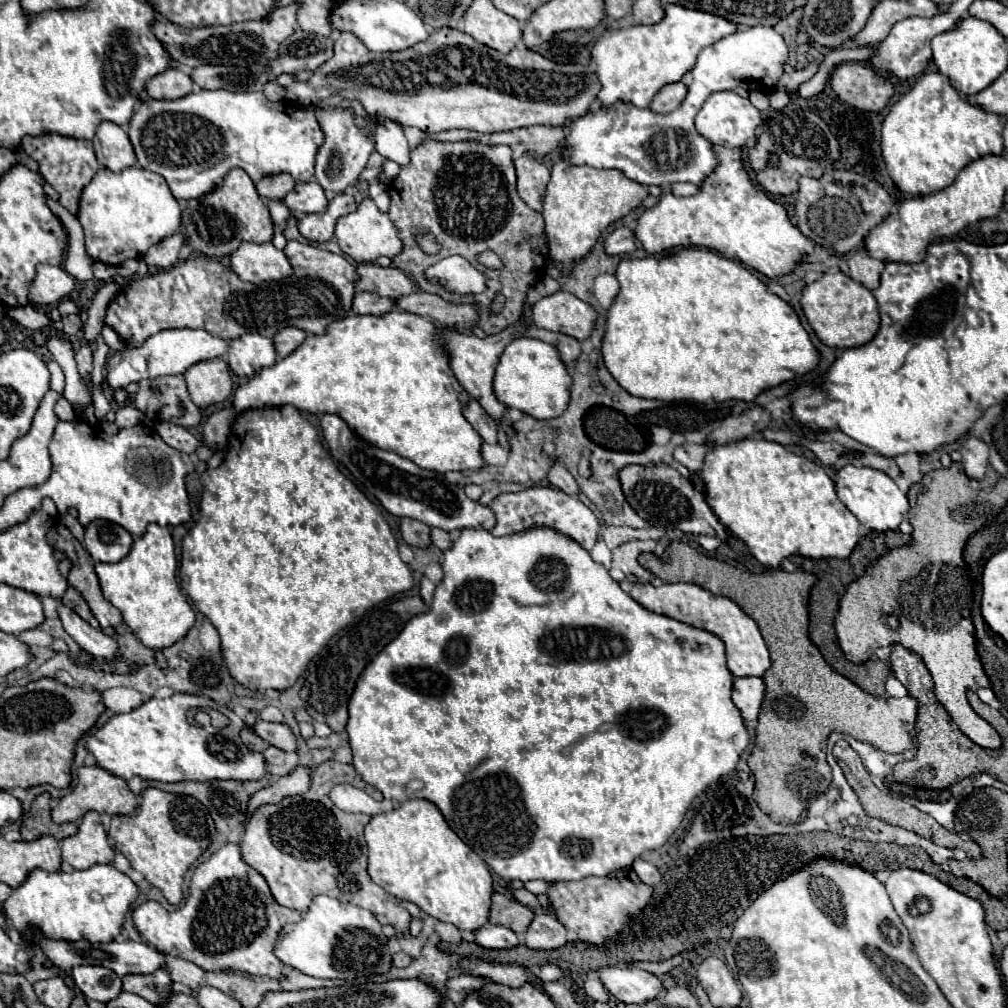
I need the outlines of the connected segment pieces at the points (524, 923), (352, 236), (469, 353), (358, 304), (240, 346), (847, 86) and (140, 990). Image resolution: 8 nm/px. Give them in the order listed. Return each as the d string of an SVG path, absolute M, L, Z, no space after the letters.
M493 893L491 899L491 909L489 909L489 921L495 925L505 925L511 931L515 931L517 935L523 935L529 927L529 923L533 921L535 913L521 905L517 899L513 897L505 897L501 893Z
M363 199L353 213L349 213L349 215L341 217L341 221L337 221L335 239L337 239L339 247L343 249L343 253L349 255L357 263L375 263L375 259L381 255L393 259L403 249L403 243L399 239L399 229L393 225L393 221L389 219L387 213L379 211L379 207L375 205L373 199Z
M523 315L517 323L513 323L511 327L503 329L501 333L497 335L489 335L485 339L479 339L477 335L473 333L465 333L465 331L449 331L449 329L443 329L443 335L445 335L445 349L449 351L449 357L451 357L451 369L457 377L457 381L463 385L463 389L479 401L479 405L491 415L491 419L499 421L503 427L507 427L507 431L515 431L513 429L513 423L507 421L507 407L503 403L497 401L495 393L493 393L493 375L495 375L495 367L497 367L497 361L503 353L503 349L517 337L517 335L523 335L523 331L531 325L531 321L525 321Z
M357 293L353 299L353 313L369 313L369 315L385 315L391 309L395 309L395 299L381 297L377 293Z
M247 333L245 337L237 337L229 343L229 351L225 357L231 373L239 377L253 377L263 367L269 367L277 361L277 353L273 341L259 333Z
M839 63L829 77L829 85L839 103L867 113L885 109L895 93L895 85L889 79L863 63Z
M157 969L149 975L125 975L123 977L123 991L135 993L147 999L153 1005L163 1003L171 995L171 977L165 969Z

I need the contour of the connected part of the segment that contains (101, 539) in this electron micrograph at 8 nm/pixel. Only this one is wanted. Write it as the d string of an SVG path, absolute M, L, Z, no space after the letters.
M97 519L85 529L83 545L95 563L117 563L129 553L133 537L123 527Z

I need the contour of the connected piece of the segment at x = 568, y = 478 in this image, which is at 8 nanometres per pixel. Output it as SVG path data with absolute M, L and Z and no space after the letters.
M557 459L553 461L551 469L549 469L549 475L547 475L549 483L557 489L561 489L563 493L567 495L577 495L579 493L579 485L575 481L575 477L565 469L565 465L561 465Z

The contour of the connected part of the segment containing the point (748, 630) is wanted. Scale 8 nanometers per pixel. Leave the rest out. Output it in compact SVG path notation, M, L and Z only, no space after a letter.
M633 583L629 595L645 609L717 635L727 647L727 667L735 677L763 677L763 673L771 667L769 651L757 629L757 623L729 597L713 595L695 583L671 583L659 589L649 583Z

